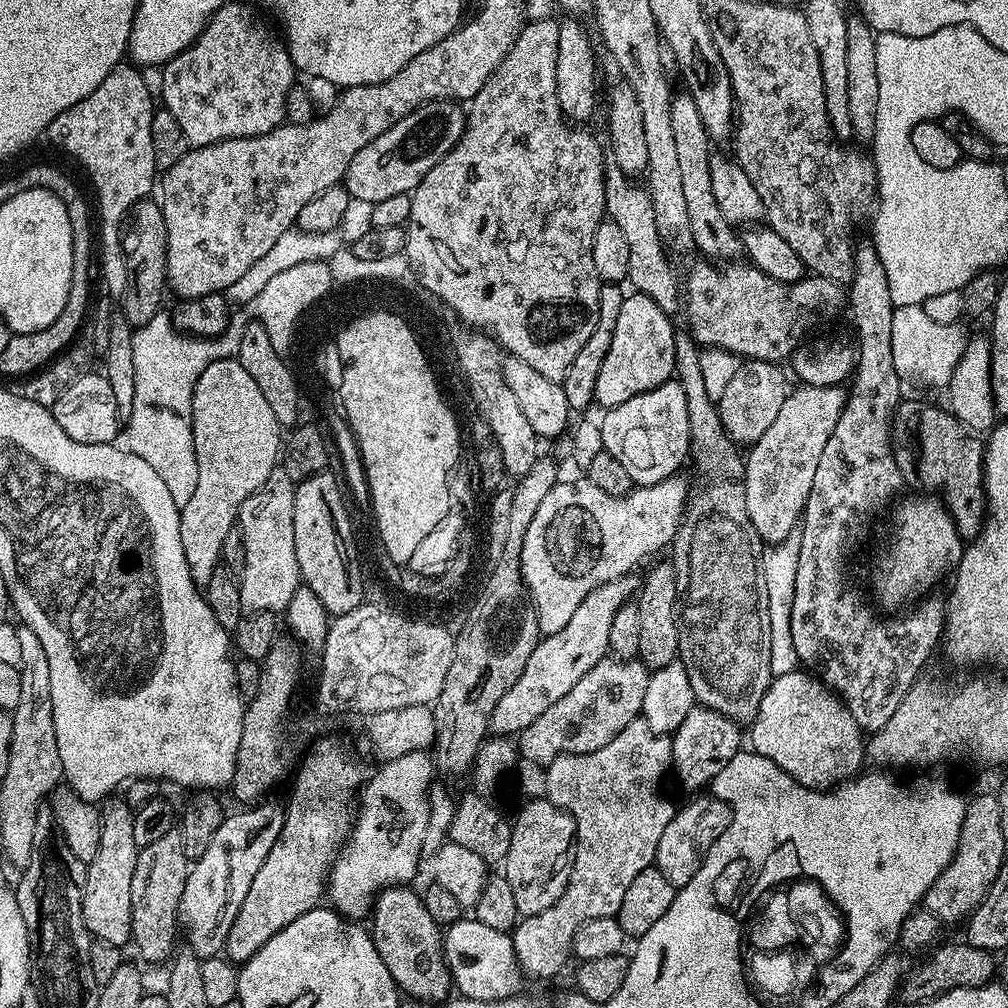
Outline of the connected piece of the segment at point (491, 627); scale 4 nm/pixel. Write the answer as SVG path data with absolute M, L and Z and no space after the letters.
M538 458L534 466L530 466L530 470L515 481L516 488L511 489L513 501L510 504L508 533L496 574L487 589L489 596L480 600L471 636L461 634L455 639L456 649L450 671L446 673L442 694L434 702L434 768L437 773L445 772L452 776L467 768L469 771L476 749L485 739L484 730L487 731L498 698L502 698L502 694L506 694L506 690L518 682L518 674L522 674L530 654L534 654L534 646L542 639L536 622L536 609L530 603L520 574L520 547L526 526L530 524L530 518L534 518L534 510L542 506L542 498L546 498L557 483L555 462Z

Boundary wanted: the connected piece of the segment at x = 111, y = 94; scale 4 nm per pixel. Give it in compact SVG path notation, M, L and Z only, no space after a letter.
M121 62L106 78L102 78L102 86L94 90L94 94L86 94L82 102L70 106L70 110L62 110L54 122L46 130L49 136L68 156L73 156L84 167L86 175L92 179L92 188L96 191L96 204L100 207L98 216L98 272L104 275L104 284L108 292L116 298L123 297L128 285L128 271L124 265L124 251L120 245L122 225L136 203L145 199L148 192L153 191L158 180L158 169L154 162L154 138L150 138L150 122L154 111L154 99L146 90L143 74L139 67L131 63Z

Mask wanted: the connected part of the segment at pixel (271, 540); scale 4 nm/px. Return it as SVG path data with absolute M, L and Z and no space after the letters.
M278 466L266 478L266 482L246 502L242 502L238 527L244 543L244 571L239 573L238 583L240 597L245 613L270 612L280 614L287 609L290 598L294 598L297 588L301 587L300 567L298 554L294 554L294 498L296 497L296 484L286 474L282 466Z

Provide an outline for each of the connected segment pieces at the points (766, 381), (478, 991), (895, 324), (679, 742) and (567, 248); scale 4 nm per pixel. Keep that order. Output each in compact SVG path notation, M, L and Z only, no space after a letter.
M744 360L734 378L722 393L718 402L720 421L732 443L737 446L751 446L774 423L778 410L782 410L782 402L786 402L790 385L784 377L779 363L771 360Z
M461 918L443 929L444 957L452 975L455 991L469 1000L506 1000L517 995L516 987L520 984L522 969L516 962L516 951L509 933L490 930L475 918Z
M902 304L892 311L891 354L895 370L904 378L918 374L932 385L945 389L953 377L954 366L961 360L967 344L967 335L956 324L935 322L927 317L923 305Z
M699 706L692 708L686 718L682 718L682 726L671 733L672 744L671 771L676 771L676 780L688 792L696 792L700 787L711 785L712 779L741 751L741 725L735 720L726 718L709 708Z
M555 19L547 20L528 20L524 27L521 28L518 38L514 42L514 46L510 46L510 50L506 54L506 58L502 58L500 65L494 70L494 74L490 74L490 78L482 86L482 90L478 90L478 94L473 96L466 108L466 123L464 125L464 133L459 142L453 146L447 154L441 158L434 166L434 170L430 170L430 174L426 174L426 178L422 178L422 182L418 185L415 192L411 193L412 205L410 206L410 218L406 225L406 239L404 241L403 255L408 256L408 264L412 267L414 275L420 279L420 284L428 292L433 292L437 296L439 303L446 307L450 307L456 313L464 324L471 326L476 330L483 330L485 333L494 335L500 339L500 344L505 348L505 353L508 356L517 356L522 358L522 362L526 362L526 366L530 366L533 370L538 370L538 374L542 374L542 378L550 378L557 382L563 381L566 370L570 370L570 366L574 362L574 358L578 356L578 350L582 350L582 346L586 344L590 334L594 334L594 326L598 326L598 310L600 309L600 275L594 270L594 258L592 251L594 250L594 234L598 230L598 226L606 219L604 207L606 206L606 186L604 178L606 175L606 148L603 143L600 144L587 132L587 127L573 126L566 119L564 111L560 109L558 104L558 82L556 81L556 67L558 66L558 34L560 33L560 24Z

